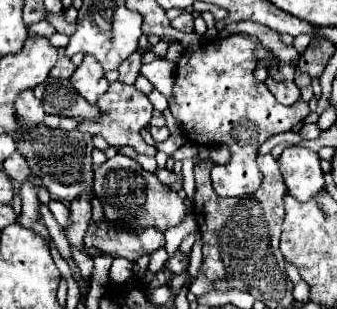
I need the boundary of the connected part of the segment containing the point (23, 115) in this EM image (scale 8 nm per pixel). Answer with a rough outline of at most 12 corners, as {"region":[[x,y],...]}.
{"region":[[24,90],[16,98],[20,126],[44,120],[42,102]]}

